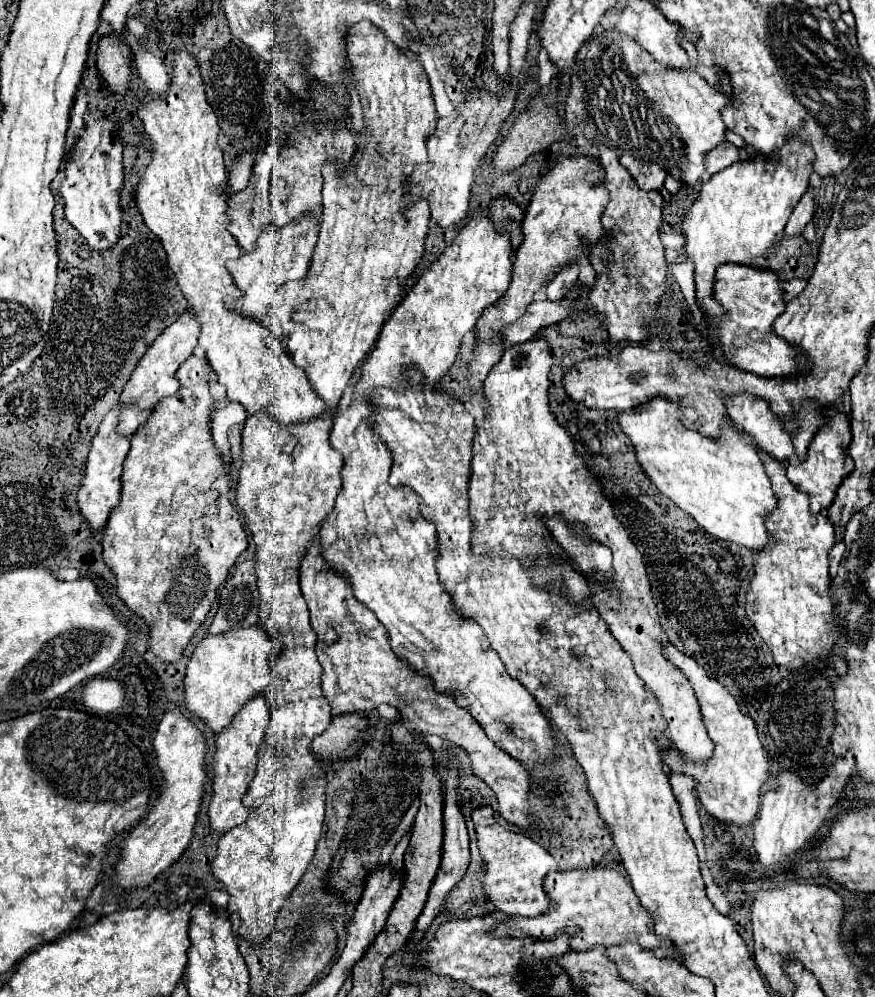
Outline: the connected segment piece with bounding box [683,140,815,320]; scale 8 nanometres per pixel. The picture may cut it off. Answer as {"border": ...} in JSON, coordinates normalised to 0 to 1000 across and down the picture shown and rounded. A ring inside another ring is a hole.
{"border":[[[899,140],[893,156],[847,160],[803,183],[799,199],[783,217],[781,233],[785,237],[785,257],[794,263],[799,307],[813,321],[829,315],[813,297],[817,269],[829,263],[858,265],[861,259],[872,259],[881,253],[883,243],[897,231],[899,219],[925,187],[927,160],[931,160],[931,154],[925,144],[918,144],[918,140]]]}

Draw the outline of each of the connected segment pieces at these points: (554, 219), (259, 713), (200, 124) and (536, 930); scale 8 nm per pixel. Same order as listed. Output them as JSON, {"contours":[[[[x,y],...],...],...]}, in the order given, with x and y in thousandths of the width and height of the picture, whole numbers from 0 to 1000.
{"contours":[[[[664,154],[639,156],[637,164],[616,181],[595,225],[598,245],[591,249],[584,287],[573,301],[568,301],[566,305],[561,305],[561,309],[557,309],[557,313],[552,313],[547,325],[543,327],[545,349],[543,349],[543,359],[536,367],[536,395],[547,395],[547,403],[554,413],[559,405],[552,397],[550,387],[563,365],[568,365],[573,355],[577,353],[577,347],[570,339],[573,329],[586,325],[591,319],[598,317],[602,307],[609,303],[609,295],[627,285],[637,267],[643,267],[650,261],[662,261],[662,255],[671,253],[664,237],[675,241],[675,245],[680,245],[680,241],[689,237],[687,215],[689,209],[694,207],[696,195],[687,185],[687,181],[689,181],[689,171],[685,169],[685,164]]],[[[303,696],[291,698],[266,722],[266,726],[246,740],[246,756],[243,756],[243,796],[239,806],[239,828],[241,832],[255,837],[273,826],[278,826],[285,818],[285,812],[275,806],[278,796],[285,790],[285,784],[291,778],[291,758],[301,744],[303,732],[307,728],[307,708]]],[[[211,48],[198,52],[193,92],[163,102],[157,114],[163,124],[163,134],[173,142],[173,162],[168,164],[152,199],[163,217],[163,223],[184,241],[191,253],[191,267],[195,269],[195,273],[200,273],[202,281],[207,283],[207,293],[216,305],[216,311],[230,327],[227,347],[234,349],[243,373],[250,377],[250,383],[259,389],[259,399],[264,403],[273,403],[285,417],[294,415],[298,409],[305,409],[319,425],[342,425],[369,417],[376,411],[374,405],[358,393],[355,385],[351,383],[351,377],[344,373],[342,367],[335,365],[335,361],[328,357],[328,351],[323,347],[319,347],[319,351],[305,347],[317,345],[317,341],[298,323],[291,325],[289,319],[259,309],[259,297],[264,297],[266,301],[275,297],[259,271],[259,261],[273,259],[275,251],[269,239],[259,233],[259,197],[253,193],[259,185],[259,175],[255,164],[255,152],[248,144],[248,116],[234,100],[227,62],[218,56],[218,52],[214,52]]],[[[678,871],[678,873],[634,873],[627,875],[621,883],[621,891],[625,895],[625,899],[632,903],[632,909],[614,919],[614,921],[575,921],[570,925],[570,931],[561,933],[561,939],[591,939],[591,941],[632,941],[637,937],[648,937],[650,939],[650,949],[653,953],[673,953],[678,949],[703,949],[710,945],[728,945],[735,953],[744,953],[749,959],[755,961],[771,961],[774,963],[774,955],[767,955],[767,949],[762,943],[749,939],[746,935],[746,925],[739,913],[733,911],[730,901],[726,899],[719,883],[714,879],[710,879],[705,873],[701,871]]]]}

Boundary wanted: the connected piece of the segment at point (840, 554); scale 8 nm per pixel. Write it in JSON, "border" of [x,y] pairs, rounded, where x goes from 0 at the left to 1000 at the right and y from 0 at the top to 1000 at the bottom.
{"border":[[[963,543],[953,546],[947,554],[947,577],[953,580],[958,574],[959,567],[965,559],[967,548]]]}

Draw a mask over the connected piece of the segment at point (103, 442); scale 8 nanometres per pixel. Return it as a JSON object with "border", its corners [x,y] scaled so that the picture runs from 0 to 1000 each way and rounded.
{"border":[[[131,407],[113,425],[113,431],[104,443],[104,451],[99,455],[99,465],[97,465],[97,477],[93,481],[93,489],[88,493],[88,508],[90,514],[95,518],[95,522],[99,524],[104,536],[113,536],[120,526],[122,520],[127,516],[127,512],[131,510],[131,506],[136,506],[138,502],[138,473],[141,473],[141,463],[143,457],[147,453],[147,437],[136,437],[131,433],[131,425],[136,421],[136,407]]]}

